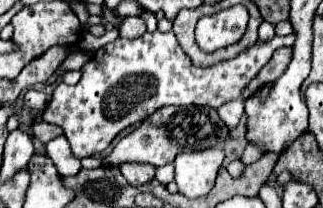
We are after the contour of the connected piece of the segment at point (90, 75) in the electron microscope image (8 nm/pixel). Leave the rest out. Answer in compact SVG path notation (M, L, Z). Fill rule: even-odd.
M146 31L136 39L118 37L114 43L98 49L96 57L82 67L82 79L78 85L56 85L42 119L46 123L60 125L66 133L70 149L78 153L78 159L84 159L102 153L122 129L142 123L164 105L208 105L218 109L226 101L238 99L250 79L256 77L258 71L270 61L272 53L280 47L290 47L292 41L294 35L272 37L264 43L256 41L252 47L228 61L220 61L210 67L194 67L172 31Z

